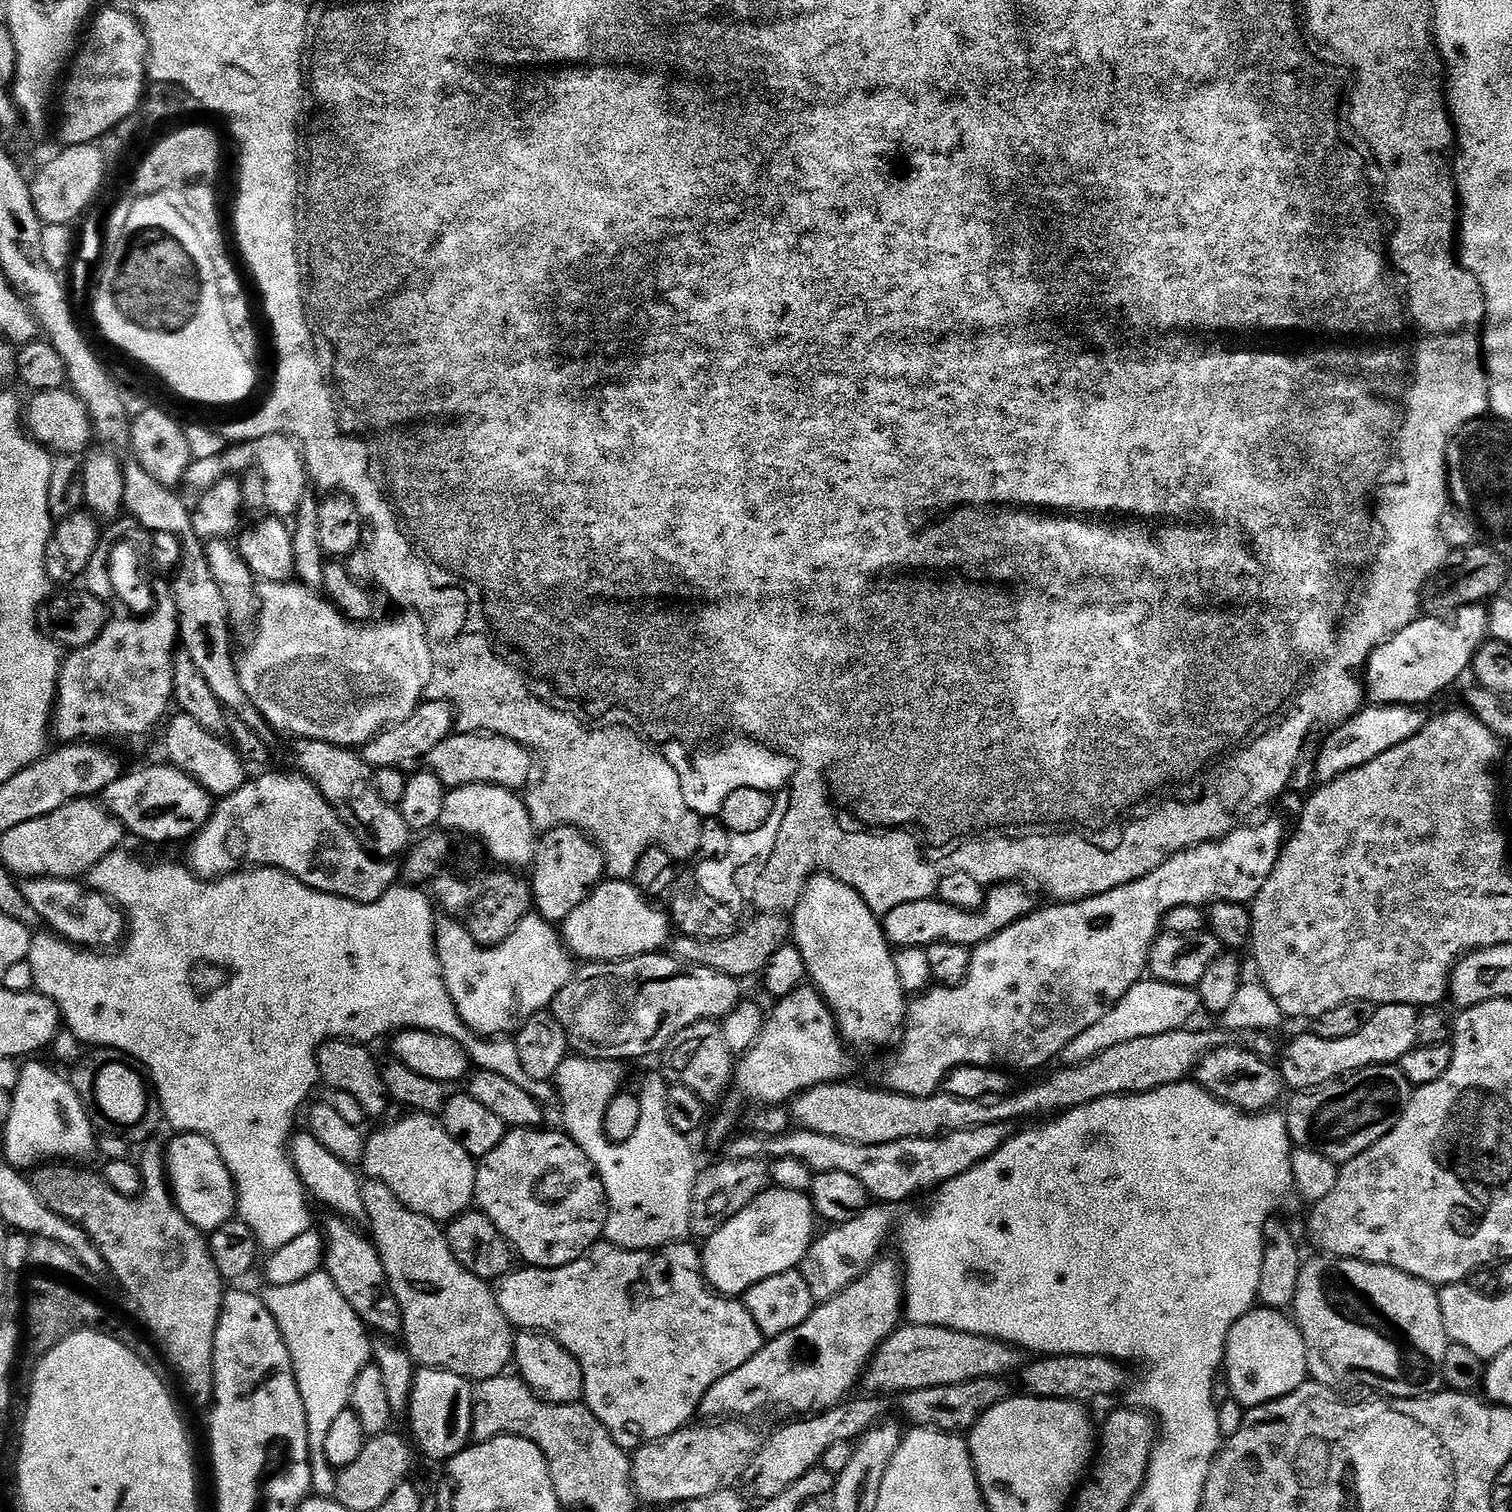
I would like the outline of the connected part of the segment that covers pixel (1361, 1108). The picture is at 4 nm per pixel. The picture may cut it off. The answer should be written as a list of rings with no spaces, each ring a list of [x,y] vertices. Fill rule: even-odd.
[[[1375,1064],[1339,1076],[1321,1088],[1297,1091],[1286,1107],[1288,1137],[1295,1147],[1318,1150],[1343,1166],[1390,1134],[1413,1091],[1414,1085],[1396,1064]]]

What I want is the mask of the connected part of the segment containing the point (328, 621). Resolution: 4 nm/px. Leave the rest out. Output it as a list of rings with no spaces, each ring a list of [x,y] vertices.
[[[263,582],[259,585],[260,611],[254,624],[256,637],[244,653],[239,653],[236,662],[246,698],[254,702],[262,718],[266,718],[277,733],[289,732],[292,738],[301,740],[325,740],[342,748],[363,746],[385,728],[406,722],[426,696],[426,668],[420,665],[419,650],[407,644],[407,626],[400,620],[350,620],[317,589],[316,593],[296,583]]]

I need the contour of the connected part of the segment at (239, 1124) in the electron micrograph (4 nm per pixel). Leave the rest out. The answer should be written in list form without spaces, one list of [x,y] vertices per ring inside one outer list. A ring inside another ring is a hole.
[[[125,850],[111,852],[102,862],[93,866],[87,873],[86,880],[95,891],[108,897],[124,914],[126,921],[126,939],[119,950],[89,950],[69,944],[51,931],[37,931],[32,937],[32,945],[28,951],[27,962],[33,971],[35,991],[50,998],[58,1006],[63,1023],[73,1032],[84,1046],[98,1048],[116,1048],[126,1055],[142,1062],[152,1074],[152,1082],[156,1085],[156,1095],[160,1097],[160,1107],[165,1121],[176,1127],[177,1133],[196,1132],[199,1136],[207,1136],[214,1142],[218,1154],[226,1162],[232,1179],[236,1182],[236,1202],[239,1219],[243,1220],[250,1230],[254,1230],[256,1241],[261,1249],[280,1248],[286,1242],[294,1242],[298,1235],[296,1224],[308,1226],[312,1216],[308,1213],[310,1197],[304,1190],[304,1183],[292,1165],[288,1150],[288,1141],[294,1135],[296,1111],[309,1103],[308,1095],[321,1083],[316,1051],[328,1040],[343,1038],[365,1046],[379,1036],[387,1037],[401,1030],[417,1028],[427,1032],[437,1032],[443,1036],[454,1038],[464,1047],[469,1061],[479,1071],[498,1074],[514,1082],[526,1090],[535,1100],[547,1102],[553,1099],[554,1088],[551,1083],[540,1083],[529,1080],[522,1063],[518,1058],[516,1041],[512,1038],[485,1038],[462,1022],[450,994],[446,990],[444,975],[440,969],[440,959],[436,953],[436,929],[434,927],[434,904],[427,891],[416,886],[393,886],[378,902],[359,904],[334,894],[326,894],[306,886],[298,878],[286,874],[277,868],[249,867],[247,870],[233,872],[231,876],[221,876],[215,880],[206,880],[196,875],[191,867],[180,864],[147,864]]]

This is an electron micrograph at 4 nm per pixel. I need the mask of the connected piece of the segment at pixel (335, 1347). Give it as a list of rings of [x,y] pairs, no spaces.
[[[321,1270],[310,1274],[310,1278],[302,1278],[302,1282],[294,1282],[294,1286],[278,1286],[277,1288],[268,1286],[263,1289],[262,1299],[264,1305],[270,1310],[270,1314],[274,1314],[274,1322],[278,1322],[278,1330],[282,1334],[282,1338],[286,1342],[286,1350],[290,1350],[290,1362],[294,1366],[294,1378],[298,1382],[298,1394],[302,1394],[302,1406],[306,1406],[306,1430],[308,1431],[308,1441],[310,1442],[310,1458],[312,1459],[312,1491],[315,1496],[335,1497],[337,1492],[337,1469],[328,1463],[326,1458],[326,1434],[332,1429],[332,1425],[338,1414],[349,1411],[352,1403],[352,1391],[354,1390],[354,1378],[358,1378],[358,1374],[372,1360],[373,1341],[368,1340],[370,1337],[369,1329],[358,1318],[358,1314],[354,1314],[354,1310],[350,1310],[350,1302],[346,1302],[346,1298],[342,1298],[342,1293],[338,1290],[338,1286],[334,1286],[334,1278],[330,1278],[328,1273]]]

